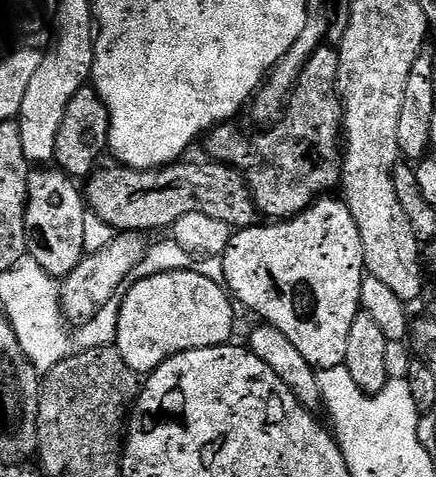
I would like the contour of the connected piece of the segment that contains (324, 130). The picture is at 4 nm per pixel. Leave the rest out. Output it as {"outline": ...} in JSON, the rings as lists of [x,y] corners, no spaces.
{"outline":[[[323,45],[307,61],[299,81],[289,92],[289,101],[283,114],[268,129],[261,129],[258,135],[249,136],[240,131],[237,123],[230,121],[213,128],[204,140],[205,151],[210,160],[228,163],[241,172],[249,186],[251,197],[257,203],[257,210],[266,220],[284,221],[302,215],[318,199],[338,190],[341,181],[341,157],[343,154],[343,116],[341,95],[337,92],[340,50],[336,46]]]}

